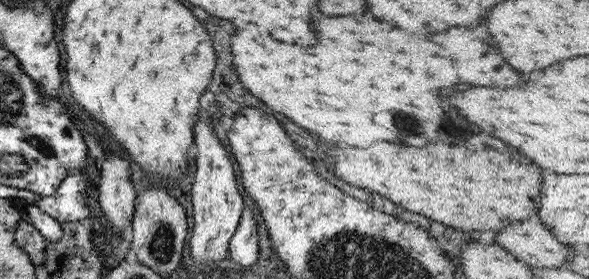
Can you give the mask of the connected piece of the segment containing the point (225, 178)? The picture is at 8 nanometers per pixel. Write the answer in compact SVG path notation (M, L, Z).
M199 117L193 126L193 144L197 149L195 161L195 175L191 185L191 207L193 215L193 227L189 239L189 251L191 259L195 263L205 261L219 261L229 253L229 241L239 223L239 216L243 209L243 199L237 187L235 169L228 149L223 147L217 139L220 135L213 133L213 124L207 123L203 117Z

